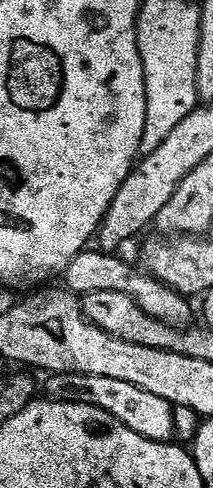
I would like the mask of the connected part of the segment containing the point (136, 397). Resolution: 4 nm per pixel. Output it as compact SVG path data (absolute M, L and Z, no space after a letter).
M55 373L52 374L48 378L49 382L46 383L44 382L43 385L43 393L46 398L50 401L67 401L70 403L76 403L78 405L94 405L97 410L99 410L102 414L105 413L109 417L114 417L112 420L116 422L116 424L119 425L125 425L128 427L131 431L135 431L139 435L143 435L147 439L151 439L152 441L163 441L166 443L172 442L174 440L175 434L174 434L174 423L173 423L173 415L174 415L174 406L168 405L166 401L163 399L159 399L159 395L151 395L151 391L143 391L139 387L131 387L131 383L123 383L120 381L120 379L107 379L103 375L79 375L78 373Z

